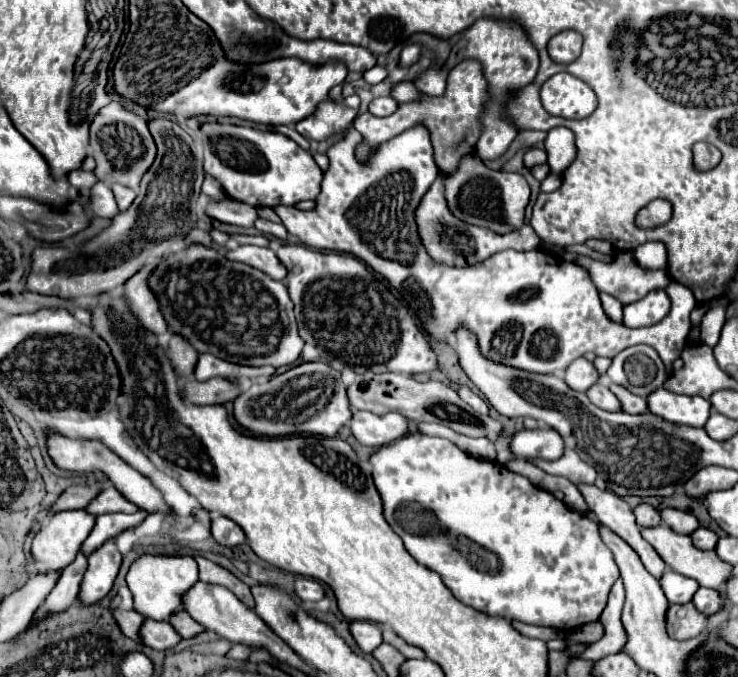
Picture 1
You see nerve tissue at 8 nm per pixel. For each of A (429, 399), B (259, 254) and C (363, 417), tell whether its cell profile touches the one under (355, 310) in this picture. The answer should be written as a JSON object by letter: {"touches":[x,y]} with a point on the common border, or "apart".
{"A":{"touches":[399,372]},"B":{"touches":[282,264]},"C":"apart"}

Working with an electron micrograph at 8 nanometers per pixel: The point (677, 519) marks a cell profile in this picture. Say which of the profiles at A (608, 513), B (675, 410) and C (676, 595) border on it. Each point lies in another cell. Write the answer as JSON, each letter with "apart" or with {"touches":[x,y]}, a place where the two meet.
{"A":"apart","B":"apart","C":"apart"}

